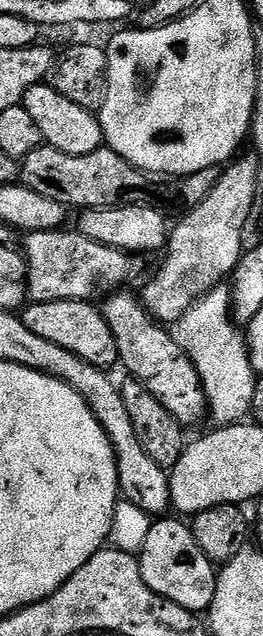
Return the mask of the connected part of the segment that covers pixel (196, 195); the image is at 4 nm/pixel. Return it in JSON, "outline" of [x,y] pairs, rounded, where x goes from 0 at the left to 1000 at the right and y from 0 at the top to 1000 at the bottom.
{"outline":[[[160,225],[133,237],[118,237],[118,244],[76,248],[72,258],[76,289],[118,300],[148,300],[148,307],[179,307],[179,313],[209,313],[209,319],[266,330],[293,329],[289,332],[433,329],[521,318],[578,322],[586,329],[631,329],[646,336],[658,333],[700,338],[757,325],[757,319],[787,313],[787,307],[840,280],[840,266],[814,263],[753,272],[715,272],[707,278],[631,283],[624,277],[567,272],[555,266],[510,266],[498,256],[483,256],[483,250],[468,250],[468,244],[411,231],[346,237],[346,244],[255,244],[255,237],[224,237]]]}

